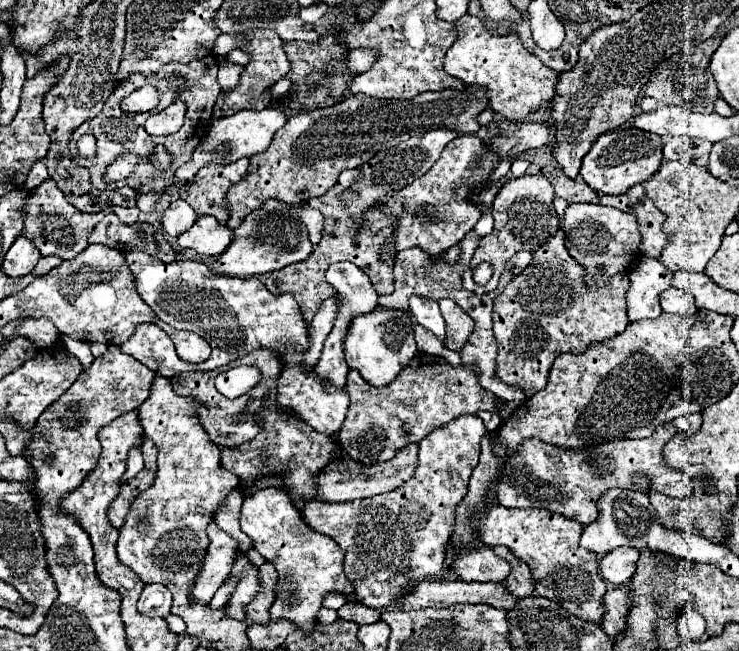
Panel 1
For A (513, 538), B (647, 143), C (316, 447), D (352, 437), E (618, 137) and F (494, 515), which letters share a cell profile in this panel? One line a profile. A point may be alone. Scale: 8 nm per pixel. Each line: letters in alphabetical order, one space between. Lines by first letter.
A F
B E
C
D

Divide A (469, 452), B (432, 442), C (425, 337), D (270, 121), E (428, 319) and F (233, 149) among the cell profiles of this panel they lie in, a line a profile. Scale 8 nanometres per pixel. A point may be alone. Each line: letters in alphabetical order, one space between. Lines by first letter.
A B
C
D F
E

